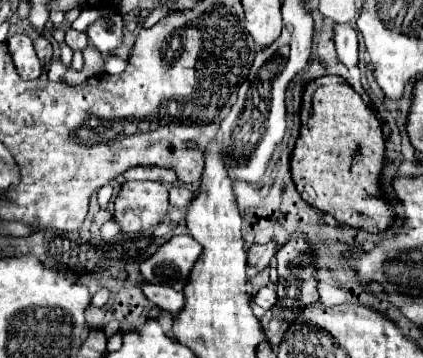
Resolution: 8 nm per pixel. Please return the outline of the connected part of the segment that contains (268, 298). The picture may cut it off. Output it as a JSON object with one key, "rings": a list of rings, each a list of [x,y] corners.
{"rings":[[[265,286],[261,288],[257,294],[255,294],[255,304],[261,306],[263,310],[269,310],[275,302],[277,302],[277,294],[275,294],[275,288],[273,286]]]}

